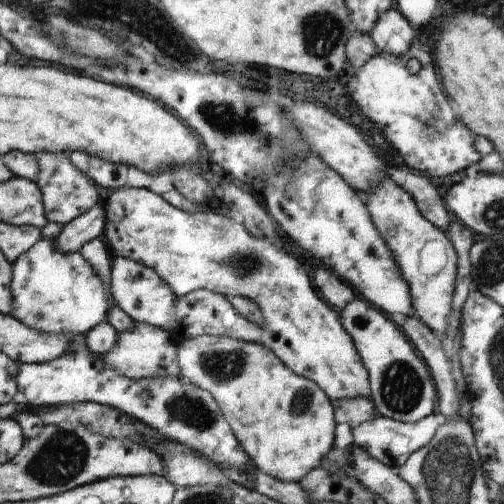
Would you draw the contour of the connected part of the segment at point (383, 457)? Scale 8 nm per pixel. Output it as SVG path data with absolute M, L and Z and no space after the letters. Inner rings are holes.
M434 415L424 417L424 420L419 420L418 423L403 423L380 416L372 417L366 423L352 427L351 431L354 445L368 451L373 459L396 469L400 468L413 452L428 444L436 436L438 428L439 425Z

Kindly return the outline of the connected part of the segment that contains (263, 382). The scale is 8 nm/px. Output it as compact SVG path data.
M202 335L189 339L185 338L184 342L178 345L178 357L181 377L188 379L195 385L199 385L201 389L204 389L215 397L216 404L219 405L223 415L234 429L235 435L238 437L242 448L249 456L251 465L268 473L268 476L276 477L278 480L294 481L298 483L300 479L312 472L312 468L316 468L318 464L322 463L322 460L327 456L327 452L332 450L334 428L336 428L336 422L334 422L334 413L336 410L332 410L332 404L330 404L330 398L327 396L327 393L325 393L315 381L310 380L308 377L299 376L299 373L296 373L292 368L285 365L271 349L261 342L244 342L233 339L232 337L216 335Z

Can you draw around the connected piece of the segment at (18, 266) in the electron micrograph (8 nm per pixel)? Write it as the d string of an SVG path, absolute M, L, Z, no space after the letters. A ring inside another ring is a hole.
M41 238L30 251L22 254L13 264L14 274L11 276L12 299L10 315L16 317L28 328L48 334L67 334L68 336L85 335L102 321L107 322L109 302L103 281L78 253L62 254L55 249L55 243Z

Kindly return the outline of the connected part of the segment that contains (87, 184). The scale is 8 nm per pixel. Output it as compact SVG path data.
M40 152L37 155L39 172L35 184L39 186L43 194L44 208L48 208L48 221L66 225L72 220L78 219L87 211L96 207L100 196L96 192L98 186L88 180L86 172L80 172L70 162L70 152Z

